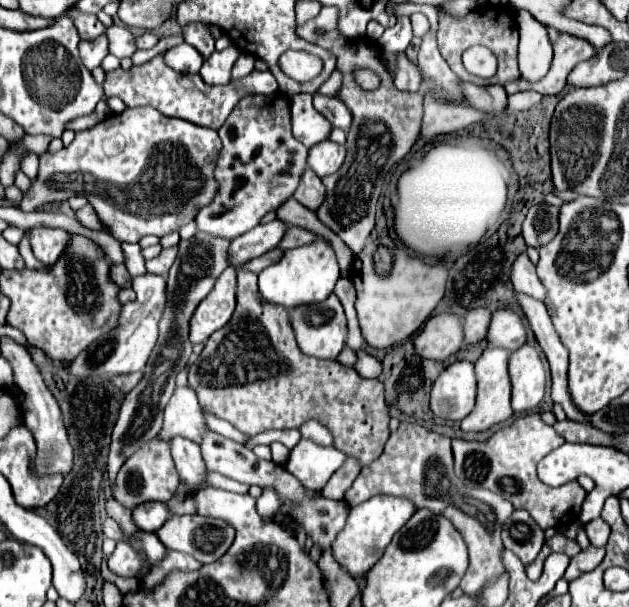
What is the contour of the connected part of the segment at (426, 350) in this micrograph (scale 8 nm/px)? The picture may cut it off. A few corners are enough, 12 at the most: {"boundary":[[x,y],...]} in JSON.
{"boundary":[[436,314],[414,338],[420,358],[442,362],[460,350],[460,318]]}

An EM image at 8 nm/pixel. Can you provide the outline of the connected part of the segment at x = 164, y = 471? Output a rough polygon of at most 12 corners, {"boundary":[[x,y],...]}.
{"boundary":[[158,436],[120,468],[126,508],[169,501],[180,486],[170,440]]}

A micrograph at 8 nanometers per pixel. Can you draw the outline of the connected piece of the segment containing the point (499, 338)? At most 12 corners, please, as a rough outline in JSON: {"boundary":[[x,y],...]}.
{"boundary":[[508,308],[492,314],[488,346],[518,350],[526,324]]}

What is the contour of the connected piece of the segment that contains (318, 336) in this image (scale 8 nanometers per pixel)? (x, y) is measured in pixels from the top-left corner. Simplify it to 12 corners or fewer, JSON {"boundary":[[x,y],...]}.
{"boundary":[[336,294],[290,308],[304,354],[336,358],[346,316]]}

